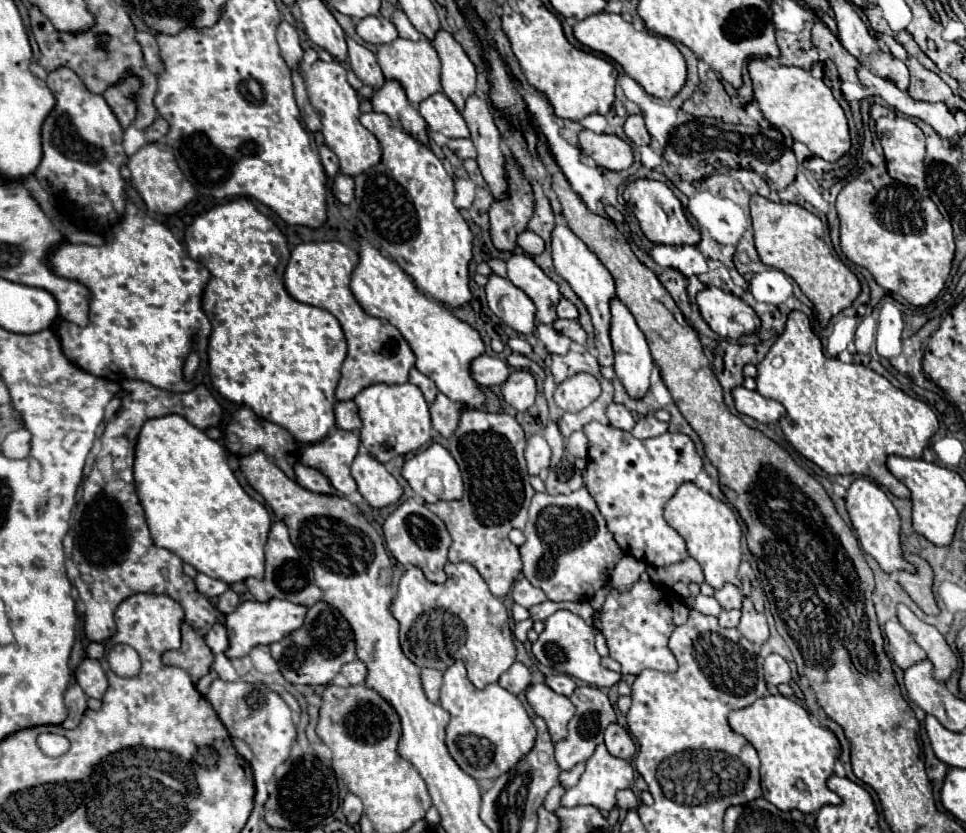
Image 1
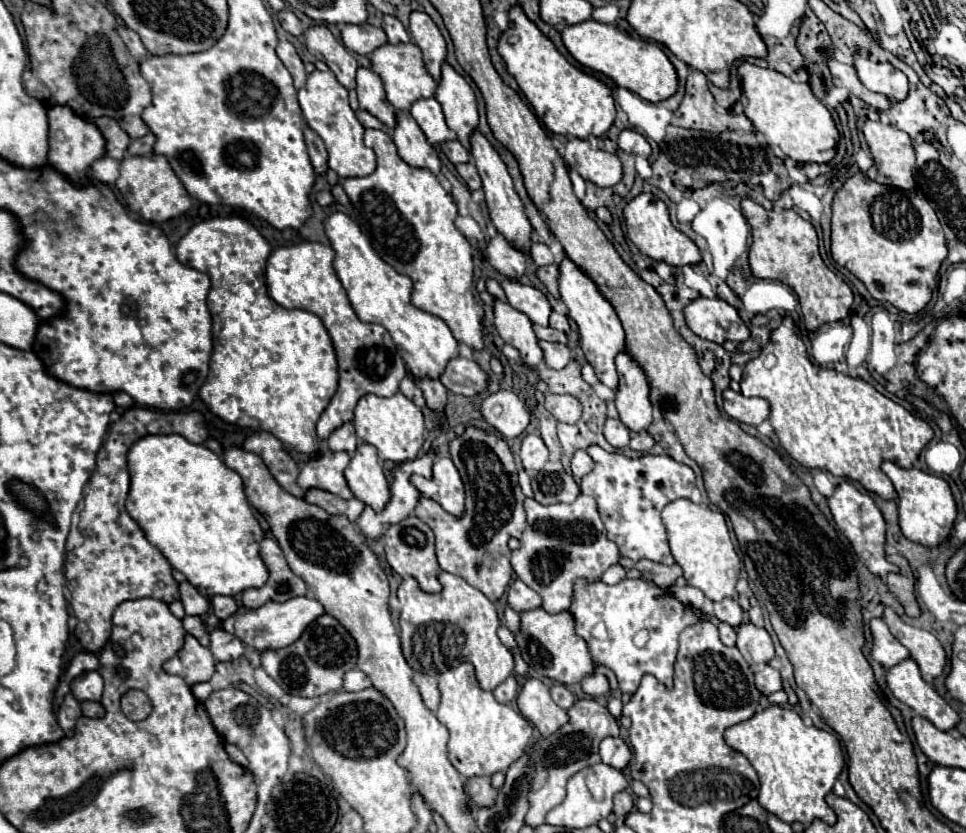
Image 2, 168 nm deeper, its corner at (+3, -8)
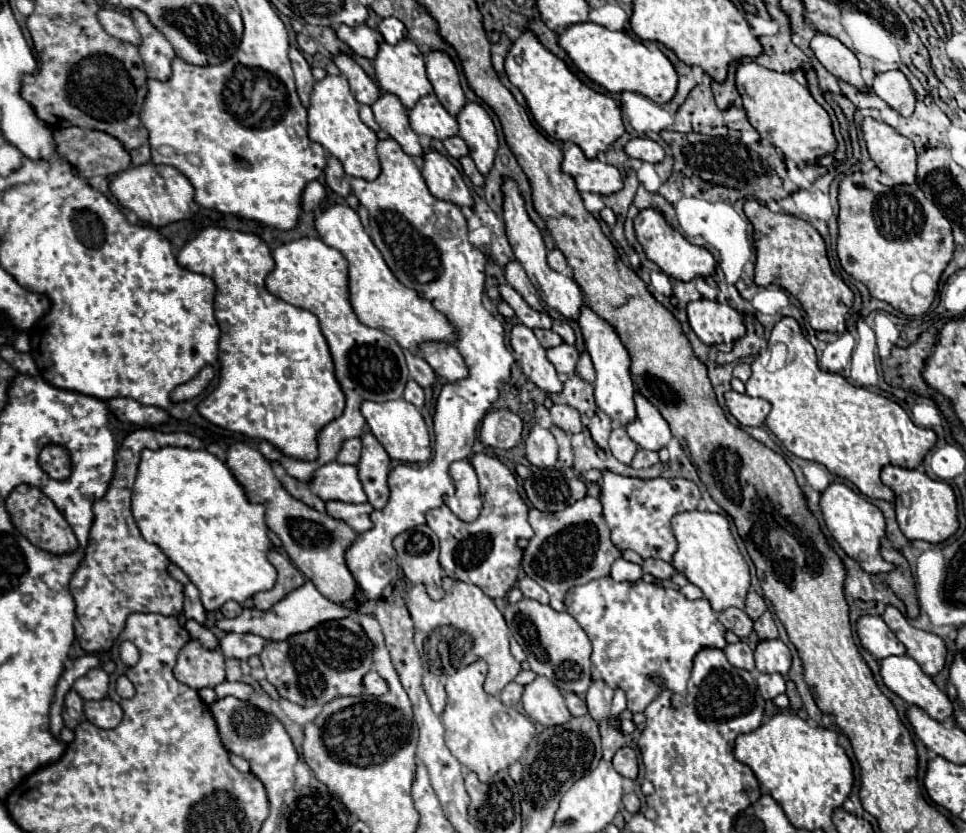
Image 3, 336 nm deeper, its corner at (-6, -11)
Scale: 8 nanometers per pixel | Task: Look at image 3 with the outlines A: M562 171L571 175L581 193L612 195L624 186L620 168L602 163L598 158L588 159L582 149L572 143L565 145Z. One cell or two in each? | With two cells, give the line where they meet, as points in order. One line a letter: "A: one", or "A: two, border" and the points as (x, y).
A: one

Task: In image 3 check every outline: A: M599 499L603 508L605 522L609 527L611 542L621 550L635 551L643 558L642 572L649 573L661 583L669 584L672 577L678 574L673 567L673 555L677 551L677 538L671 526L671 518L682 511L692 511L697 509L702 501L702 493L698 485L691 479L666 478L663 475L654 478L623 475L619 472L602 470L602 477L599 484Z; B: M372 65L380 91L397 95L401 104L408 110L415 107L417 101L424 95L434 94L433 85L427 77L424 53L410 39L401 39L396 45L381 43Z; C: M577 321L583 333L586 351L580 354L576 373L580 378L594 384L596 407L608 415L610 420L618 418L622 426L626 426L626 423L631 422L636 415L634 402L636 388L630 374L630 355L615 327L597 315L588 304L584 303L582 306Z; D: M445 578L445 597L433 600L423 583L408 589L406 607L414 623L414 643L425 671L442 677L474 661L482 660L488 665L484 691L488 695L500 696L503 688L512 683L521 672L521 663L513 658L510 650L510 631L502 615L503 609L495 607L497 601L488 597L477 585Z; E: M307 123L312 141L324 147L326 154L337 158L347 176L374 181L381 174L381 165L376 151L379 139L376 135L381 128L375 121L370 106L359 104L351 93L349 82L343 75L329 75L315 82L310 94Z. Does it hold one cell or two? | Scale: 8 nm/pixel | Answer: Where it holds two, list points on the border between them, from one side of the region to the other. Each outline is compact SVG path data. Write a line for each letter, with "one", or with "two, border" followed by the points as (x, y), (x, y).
A: two, border (644, 560), (647, 557), (651, 557), (671, 562)
B: one
C: two, border (585, 352), (590, 356), (590, 361), (594, 368), (594, 383)
D: one
E: two, border (360, 104), (358, 106), (358, 116), (375, 132)

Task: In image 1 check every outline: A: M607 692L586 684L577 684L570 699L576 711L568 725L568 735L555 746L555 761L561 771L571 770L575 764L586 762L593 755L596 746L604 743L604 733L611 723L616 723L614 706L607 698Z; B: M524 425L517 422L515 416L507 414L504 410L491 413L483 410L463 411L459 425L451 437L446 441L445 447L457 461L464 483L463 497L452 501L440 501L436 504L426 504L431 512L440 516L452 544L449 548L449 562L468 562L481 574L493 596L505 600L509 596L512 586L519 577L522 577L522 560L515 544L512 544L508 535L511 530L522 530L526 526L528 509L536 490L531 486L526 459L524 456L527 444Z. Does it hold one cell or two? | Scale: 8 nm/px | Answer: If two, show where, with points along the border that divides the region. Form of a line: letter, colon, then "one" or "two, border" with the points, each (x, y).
A: one
B: one

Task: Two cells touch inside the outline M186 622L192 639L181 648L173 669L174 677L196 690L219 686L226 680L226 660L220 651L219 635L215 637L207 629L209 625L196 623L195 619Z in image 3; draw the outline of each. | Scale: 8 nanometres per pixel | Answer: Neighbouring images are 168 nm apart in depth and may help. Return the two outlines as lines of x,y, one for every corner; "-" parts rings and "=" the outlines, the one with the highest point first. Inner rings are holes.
188,619
186,621
186,629
191,638
197,640
202,647
209,650
220,650
220,637
213,635
209,629
209,625
196,623
195,619
=
192,638
181,648
173,669
174,677
196,690
214,688
226,680
225,661
220,650
204,648

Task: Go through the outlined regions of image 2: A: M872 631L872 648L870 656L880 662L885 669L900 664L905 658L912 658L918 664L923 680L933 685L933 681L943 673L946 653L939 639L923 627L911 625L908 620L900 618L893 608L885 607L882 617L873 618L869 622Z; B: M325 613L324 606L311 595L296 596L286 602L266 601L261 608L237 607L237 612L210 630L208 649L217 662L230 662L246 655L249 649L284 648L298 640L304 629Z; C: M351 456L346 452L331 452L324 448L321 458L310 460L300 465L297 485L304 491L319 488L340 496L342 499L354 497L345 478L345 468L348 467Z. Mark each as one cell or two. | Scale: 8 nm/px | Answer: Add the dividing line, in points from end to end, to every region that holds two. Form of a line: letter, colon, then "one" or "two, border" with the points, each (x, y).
A: two, border (881, 617), (893, 637), (906, 649), (909, 656)
B: two, border (219, 626), (233, 633), (248, 649)
C: one

